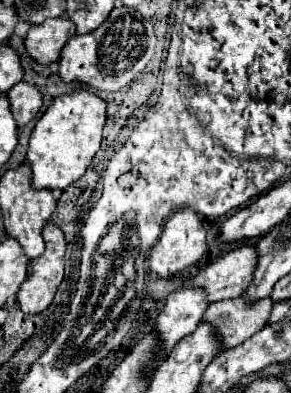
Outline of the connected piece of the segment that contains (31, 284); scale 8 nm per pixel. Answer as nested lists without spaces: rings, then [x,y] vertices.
[[[47,223],[47,225],[43,227],[43,239],[45,239],[47,249],[45,249],[45,253],[43,253],[41,257],[37,257],[37,259],[33,259],[33,261],[29,263],[27,279],[25,279],[25,283],[21,285],[19,293],[17,293],[17,303],[19,303],[19,307],[21,307],[25,313],[31,313],[31,315],[33,315],[33,313],[41,313],[41,311],[45,311],[45,309],[49,307],[49,303],[51,303],[53,297],[55,297],[57,287],[59,287],[61,281],[63,281],[63,265],[65,265],[63,257],[65,257],[65,247],[67,247],[65,235],[63,235],[63,231],[61,231],[55,223]]]

